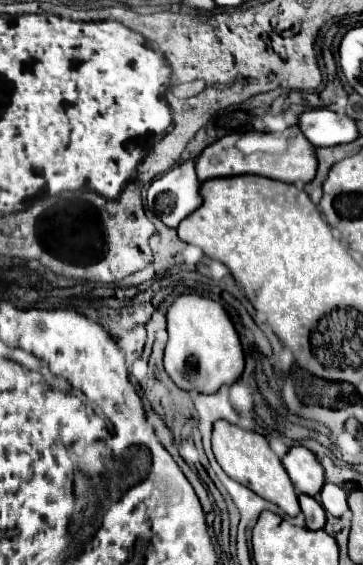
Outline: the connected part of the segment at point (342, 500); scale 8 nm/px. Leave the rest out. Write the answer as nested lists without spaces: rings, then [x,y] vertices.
[[[325,483],[321,493],[319,493],[319,501],[323,505],[323,509],[333,515],[333,517],[343,517],[347,513],[347,495],[343,489],[339,489],[333,483]]]

